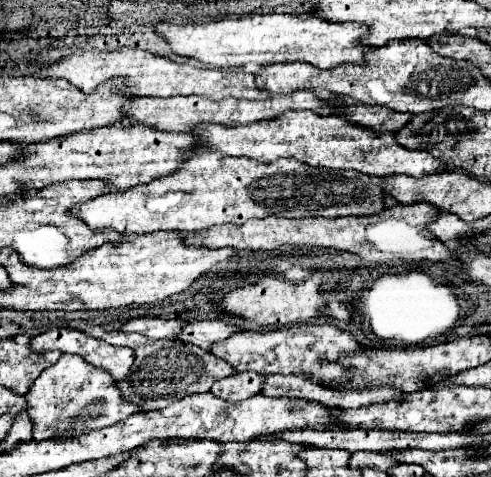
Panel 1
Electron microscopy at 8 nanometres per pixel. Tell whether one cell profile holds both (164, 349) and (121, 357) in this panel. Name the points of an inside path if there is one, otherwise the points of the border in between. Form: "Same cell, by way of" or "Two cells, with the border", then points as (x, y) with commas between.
Two cells, with the border (103, 339), (112, 346), (132, 348), (135, 352), (134, 365), (129, 369), (129, 376), (117, 383)

